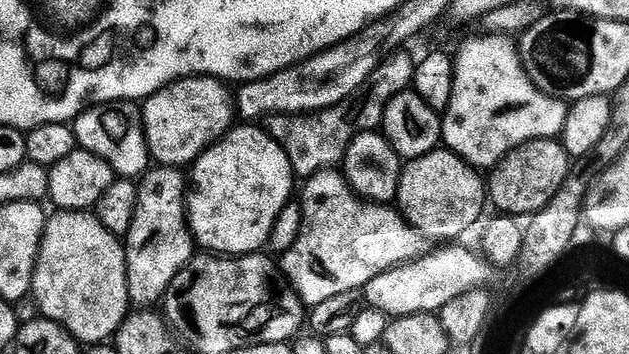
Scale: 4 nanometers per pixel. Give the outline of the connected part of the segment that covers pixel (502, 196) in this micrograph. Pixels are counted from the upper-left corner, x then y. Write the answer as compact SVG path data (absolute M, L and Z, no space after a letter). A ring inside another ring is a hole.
M539 138L536 142L519 146L490 171L487 182L490 205L495 205L499 209L496 211L503 216L535 215L557 196L558 190L571 176L572 163L562 141L554 138Z

